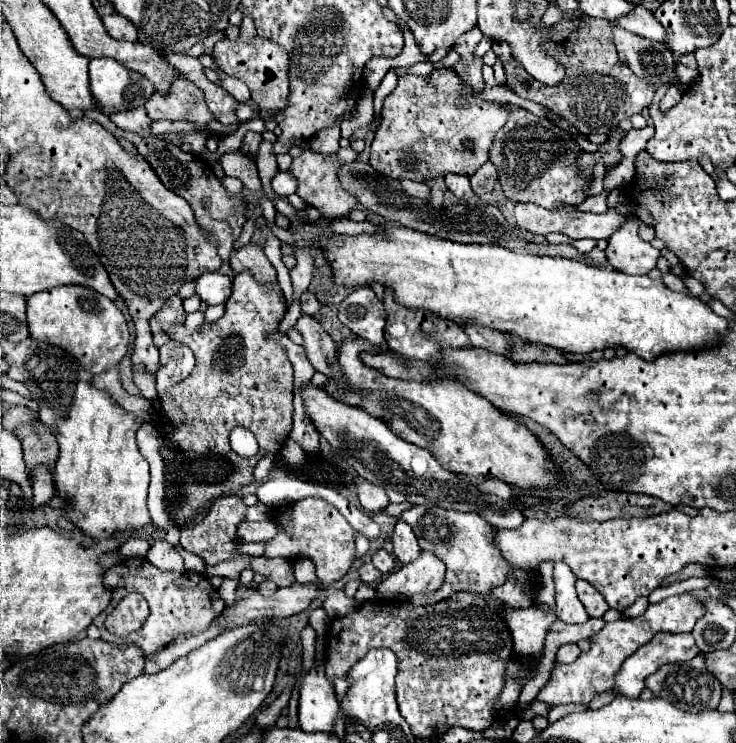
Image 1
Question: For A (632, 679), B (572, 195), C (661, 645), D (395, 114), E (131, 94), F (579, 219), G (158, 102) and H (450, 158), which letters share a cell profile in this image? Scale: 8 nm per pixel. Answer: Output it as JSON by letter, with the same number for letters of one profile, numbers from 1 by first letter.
{"A":1,"B":2,"C":1,"D":3,"E":4,"F":5,"G":6,"H":3}

